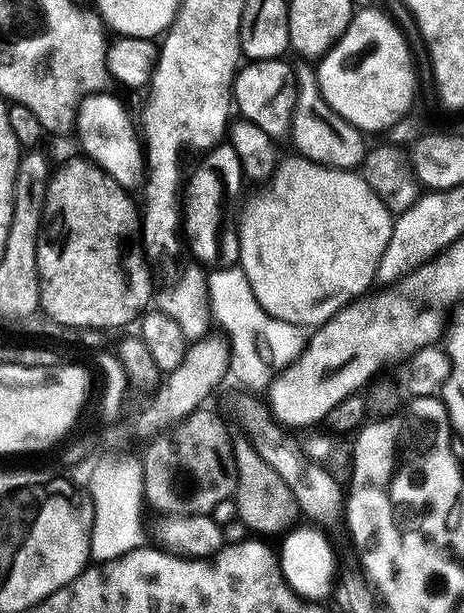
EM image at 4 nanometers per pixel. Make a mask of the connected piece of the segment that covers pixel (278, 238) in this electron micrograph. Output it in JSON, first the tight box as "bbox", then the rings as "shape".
{"bbox":[237,157,394,328],"shape":[[[282,157],[278,161],[277,170],[258,189],[261,190],[258,194],[250,196],[249,203],[241,210],[241,218],[239,214],[237,222],[237,235],[241,249],[239,268],[247,276],[247,284],[251,284],[251,292],[255,292],[255,300],[259,300],[261,307],[275,320],[283,320],[287,324],[295,324],[302,328],[316,328],[322,326],[331,316],[338,314],[348,302],[362,297],[372,287],[369,285],[374,285],[379,268],[379,256],[383,256],[383,248],[387,248],[387,240],[391,240],[394,215],[390,214],[379,200],[379,196],[371,192],[371,188],[360,173],[353,170],[337,170],[334,166],[320,166],[310,158],[292,157]]]}

